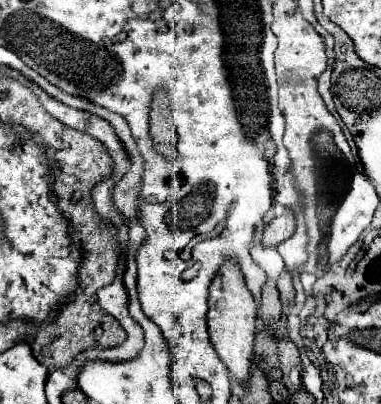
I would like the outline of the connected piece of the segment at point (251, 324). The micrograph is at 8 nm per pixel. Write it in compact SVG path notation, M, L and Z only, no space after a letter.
M225 260L225 264L219 268L217 276L213 278L209 286L209 312L207 312L207 324L209 324L209 336L211 342L223 360L223 364L229 368L231 378L239 382L249 380L251 370L251 358L253 358L253 338L255 338L255 318L257 318L257 304L245 286L245 278L239 270L239 264L235 260Z

